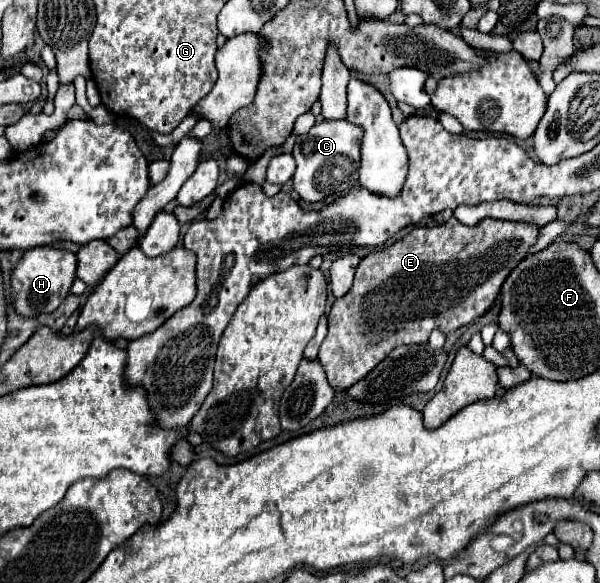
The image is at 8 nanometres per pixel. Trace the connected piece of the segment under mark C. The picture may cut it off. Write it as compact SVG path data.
M321 120L307 134L297 136L293 146L293 158L297 162L297 170L293 174L293 190L305 202L321 202L329 196L337 196L349 192L357 180L359 168L359 152L361 152L363 130L347 120Z

